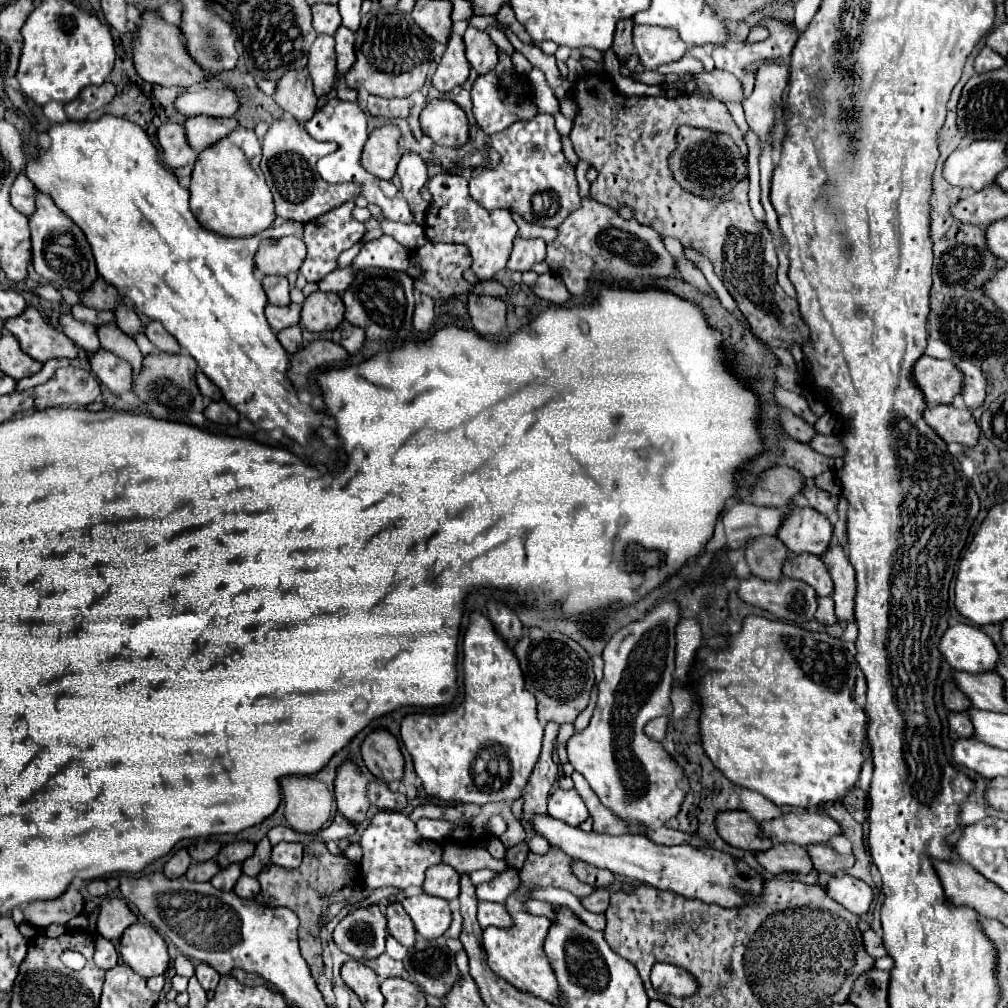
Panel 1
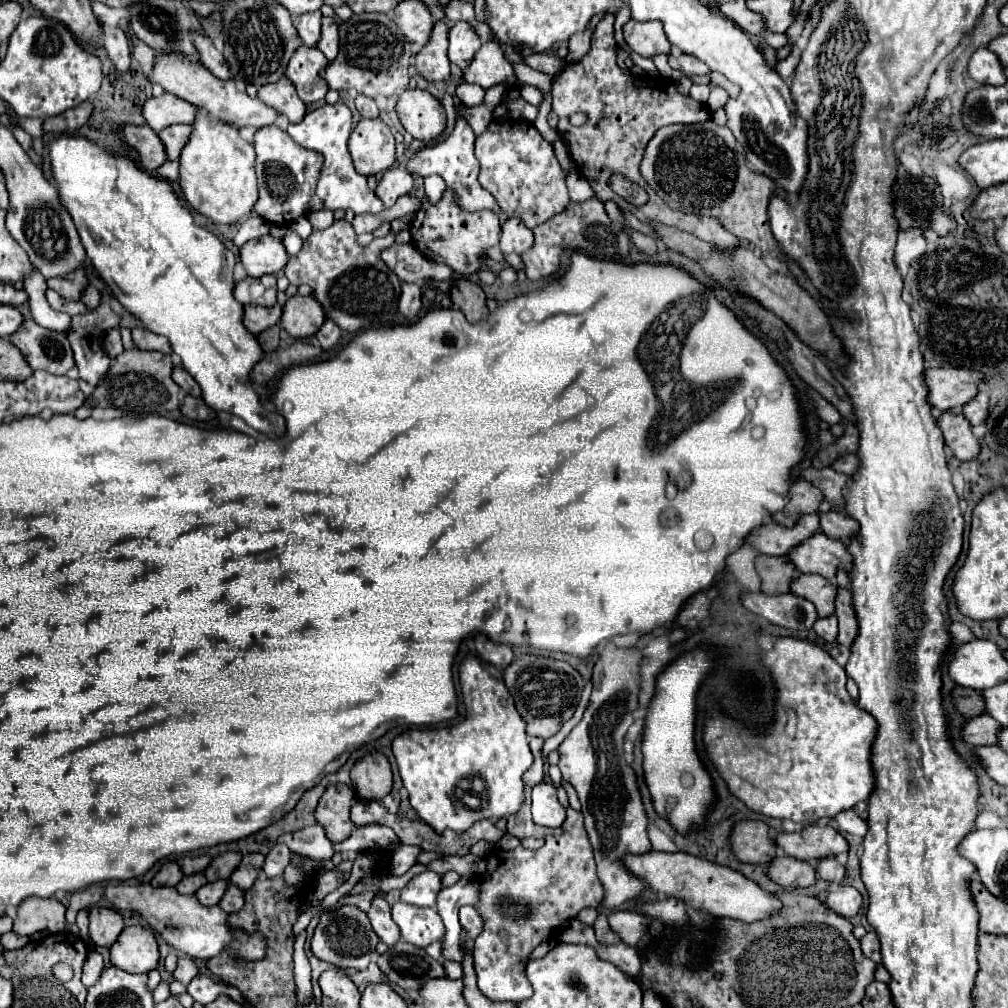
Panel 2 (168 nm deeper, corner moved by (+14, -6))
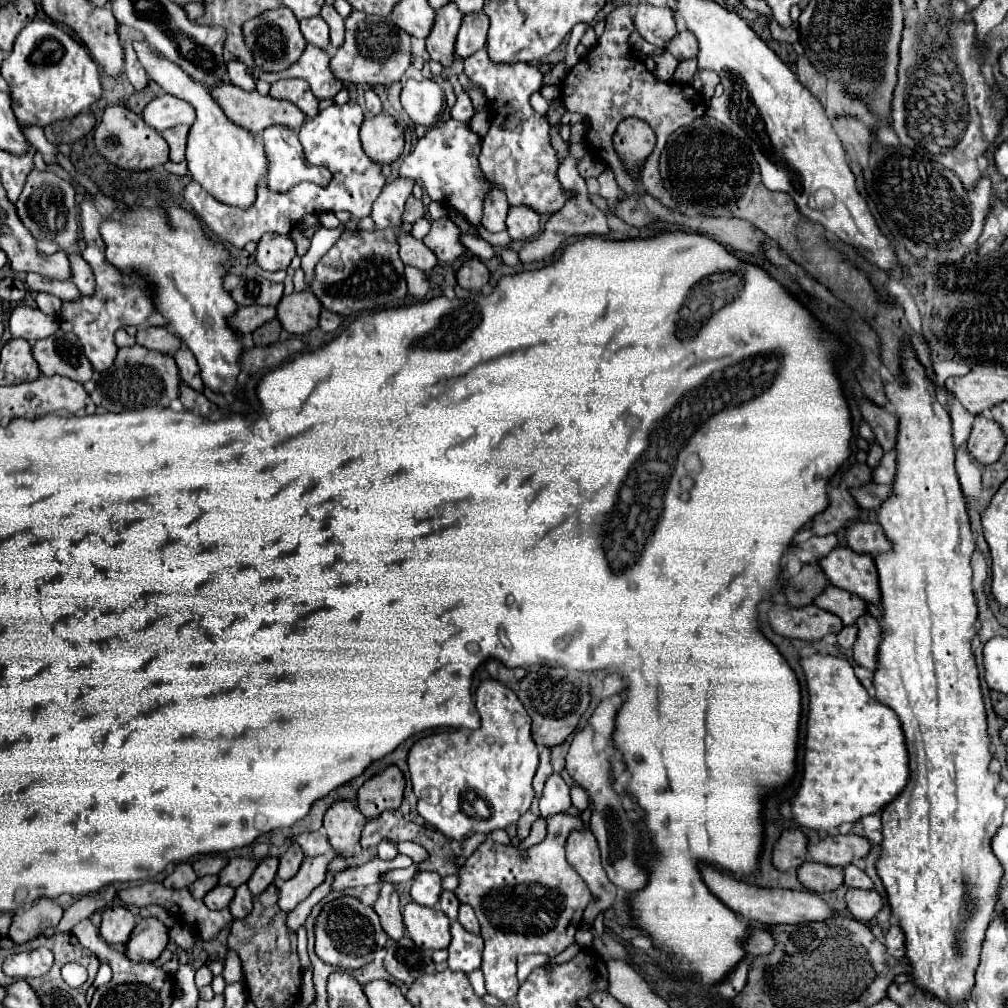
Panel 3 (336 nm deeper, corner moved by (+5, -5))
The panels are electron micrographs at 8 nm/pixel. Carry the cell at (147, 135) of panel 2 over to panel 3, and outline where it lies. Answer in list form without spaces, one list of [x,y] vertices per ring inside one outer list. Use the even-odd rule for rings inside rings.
[[[113,105],[105,109],[101,123],[95,127],[93,139],[95,139],[97,151],[107,161],[111,161],[113,165],[121,169],[145,171],[145,169],[153,169],[155,165],[163,165],[169,161],[169,145],[161,137],[161,133],[157,133],[153,127],[147,127],[139,115],[135,115],[133,111],[121,105]]]

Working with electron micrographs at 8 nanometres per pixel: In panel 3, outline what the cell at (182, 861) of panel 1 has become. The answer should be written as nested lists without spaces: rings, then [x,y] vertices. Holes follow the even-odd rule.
[[[179,863],[175,865],[173,873],[169,873],[163,881],[165,887],[175,887],[175,889],[181,889],[181,887],[189,887],[193,881],[197,879],[193,867],[189,863]]]

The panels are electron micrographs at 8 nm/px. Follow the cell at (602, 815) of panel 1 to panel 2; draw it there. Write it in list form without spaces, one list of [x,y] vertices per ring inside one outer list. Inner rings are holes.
[[[568,808],[566,820],[562,824],[560,836],[546,836],[546,842],[538,850],[526,850],[524,846],[518,846],[514,850],[492,850],[486,856],[486,870],[482,874],[480,886],[478,886],[478,902],[474,904],[476,912],[482,914],[484,930],[474,940],[474,968],[478,976],[478,988],[494,1002],[510,1000],[510,1002],[522,1002],[530,996],[530,982],[524,972],[524,962],[528,954],[542,944],[544,940],[552,938],[556,930],[560,930],[566,922],[578,916],[582,908],[598,908],[604,888],[598,882],[596,876],[596,864],[592,856],[592,846],[588,842],[582,814]]]

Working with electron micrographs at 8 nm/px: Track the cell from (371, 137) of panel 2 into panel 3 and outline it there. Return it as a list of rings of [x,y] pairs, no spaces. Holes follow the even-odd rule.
[[[389,113],[367,117],[361,125],[361,145],[371,161],[391,165],[403,153],[403,127]]]

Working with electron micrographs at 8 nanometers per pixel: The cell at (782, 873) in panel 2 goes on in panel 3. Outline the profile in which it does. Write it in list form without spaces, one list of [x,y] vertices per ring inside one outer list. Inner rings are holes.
[[[805,861],[797,869],[797,879],[813,893],[835,891],[843,883],[843,869],[813,863],[813,861]]]

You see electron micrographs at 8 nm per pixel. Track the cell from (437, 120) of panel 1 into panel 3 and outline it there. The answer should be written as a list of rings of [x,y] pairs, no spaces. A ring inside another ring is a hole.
[[[409,79],[401,91],[401,105],[415,125],[433,127],[445,111],[445,95],[435,81]]]

